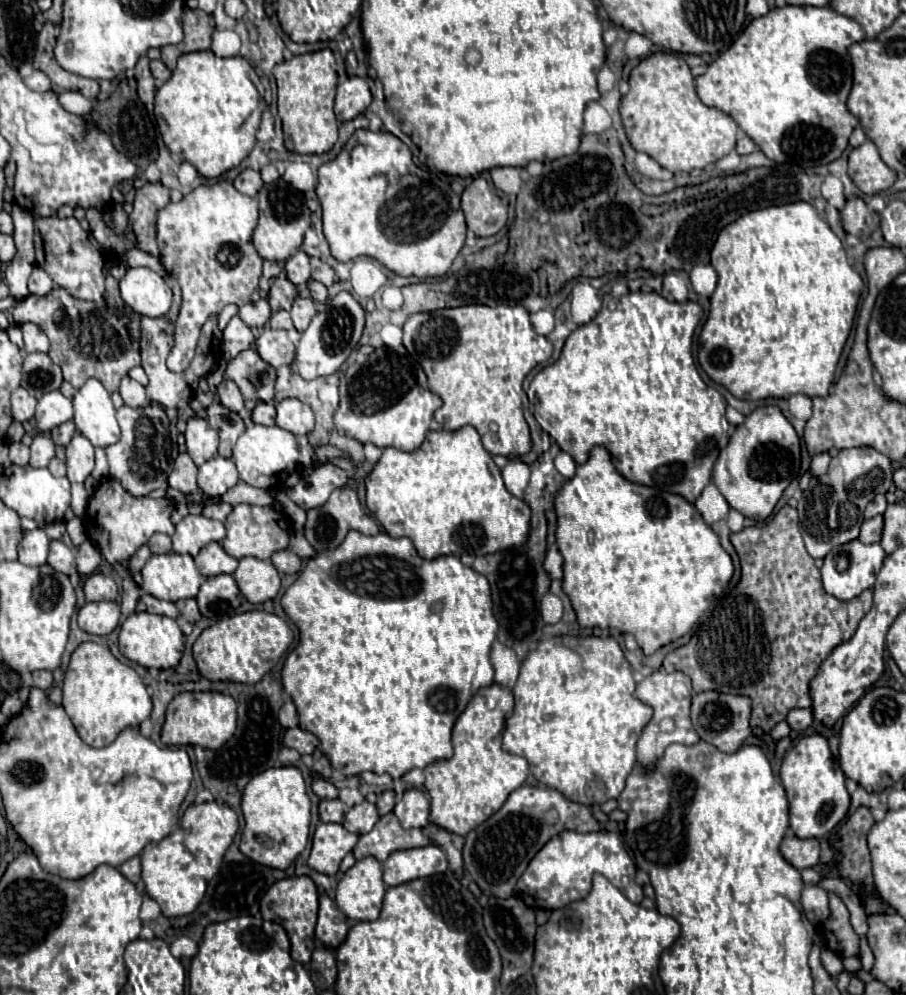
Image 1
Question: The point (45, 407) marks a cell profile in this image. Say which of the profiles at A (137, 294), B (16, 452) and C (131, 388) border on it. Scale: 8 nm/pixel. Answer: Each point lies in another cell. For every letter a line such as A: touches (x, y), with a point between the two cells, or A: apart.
A: apart
B: apart
C: apart

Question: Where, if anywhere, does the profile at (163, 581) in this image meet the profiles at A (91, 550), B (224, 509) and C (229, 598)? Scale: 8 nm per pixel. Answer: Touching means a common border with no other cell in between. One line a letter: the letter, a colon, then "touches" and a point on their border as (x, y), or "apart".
A: apart
B: apart
C: touches (199, 589)

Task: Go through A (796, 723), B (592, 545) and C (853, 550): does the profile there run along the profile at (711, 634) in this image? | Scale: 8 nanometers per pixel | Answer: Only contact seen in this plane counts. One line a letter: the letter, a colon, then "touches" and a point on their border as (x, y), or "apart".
A: touches (795, 709)
B: touches (697, 623)
C: touches (833, 595)

